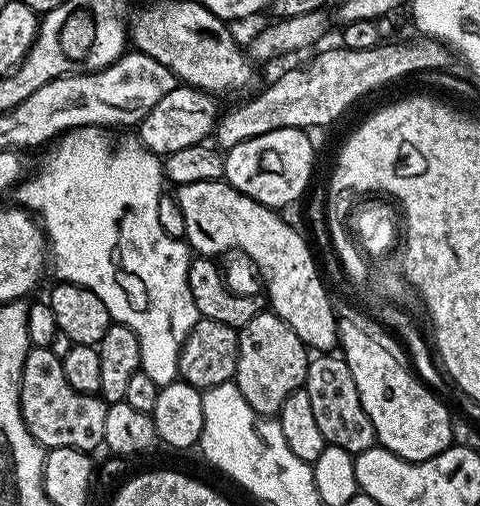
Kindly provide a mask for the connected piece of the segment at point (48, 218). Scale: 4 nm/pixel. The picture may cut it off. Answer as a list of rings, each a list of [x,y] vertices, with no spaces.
[[[85,125],[83,129],[71,129],[69,133],[63,133],[57,138],[54,150],[50,153],[50,158],[42,165],[42,170],[35,177],[27,176],[25,180],[17,186],[17,204],[21,208],[37,215],[40,224],[46,230],[46,240],[48,242],[48,253],[52,258],[52,273],[58,276],[59,282],[67,285],[79,285],[88,291],[92,291],[108,307],[108,315],[111,322],[119,325],[127,325],[140,339],[140,351],[142,359],[141,372],[147,373],[152,378],[152,383],[159,387],[172,383],[178,377],[178,352],[182,350],[183,343],[188,339],[192,327],[198,322],[198,308],[192,299],[192,287],[188,287],[188,267],[192,260],[192,250],[185,240],[168,235],[164,227],[160,227],[160,215],[156,211],[158,198],[163,196],[164,189],[164,165],[159,154],[153,153],[151,149],[145,149],[141,141],[131,139],[131,141],[114,141],[109,137],[105,128],[96,125]]]

